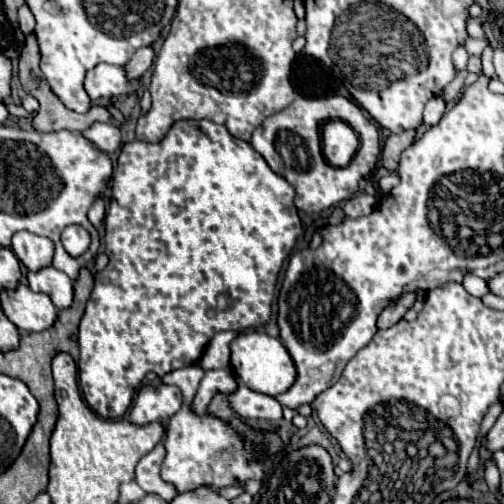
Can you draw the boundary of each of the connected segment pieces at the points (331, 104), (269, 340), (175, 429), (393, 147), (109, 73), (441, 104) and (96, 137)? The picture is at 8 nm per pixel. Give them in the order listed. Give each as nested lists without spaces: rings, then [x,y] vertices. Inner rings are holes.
[[[297,97],[289,107],[279,111],[277,115],[271,115],[261,123],[261,127],[255,129],[253,149],[263,155],[267,165],[281,177],[285,177],[295,187],[295,207],[305,213],[319,213],[327,207],[333,207],[341,201],[347,201],[351,195],[357,193],[357,185],[363,177],[367,177],[381,153],[381,141],[379,141],[379,129],[367,119],[367,115],[361,111],[357,103],[353,103],[347,97],[325,97],[325,99],[307,99]],[[335,115],[341,115],[341,121],[349,123],[353,131],[359,135],[359,149],[357,155],[351,159],[349,167],[331,167],[321,153],[321,137],[319,137],[319,125],[335,119]]]
[[[243,331],[231,341],[231,369],[243,385],[273,397],[285,393],[295,381],[295,365],[283,343],[261,331]]]
[[[193,365],[193,367],[175,369],[163,377],[163,379],[167,379],[167,383],[179,385],[179,389],[183,391],[183,397],[185,397],[181,411],[169,419],[169,427],[167,427],[167,435],[165,435],[167,455],[161,465],[163,481],[171,483],[177,489],[177,493],[197,491],[201,487],[211,487],[215,493],[219,493],[225,487],[245,487],[247,479],[261,481],[265,477],[265,471],[263,471],[265,463],[261,459],[261,455],[265,453],[263,443],[253,443],[253,441],[245,439],[243,433],[233,429],[233,425],[223,423],[223,419],[219,419],[215,415],[197,417],[189,409],[191,399],[197,393],[197,387],[199,387],[199,381],[203,379],[203,375],[205,375],[205,371],[199,365]]]
[[[415,129],[387,137],[385,147],[383,147],[383,167],[387,171],[397,171],[399,157],[401,157],[403,149],[407,149],[413,143],[413,139],[415,139]]]
[[[101,63],[85,75],[83,87],[91,99],[99,99],[99,97],[113,97],[113,95],[123,95],[123,93],[129,95],[137,89],[137,81],[129,83],[123,67]]]
[[[437,97],[437,99],[431,99],[427,105],[425,105],[425,111],[423,111],[423,125],[431,127],[431,125],[437,125],[441,121],[445,113],[445,101],[443,97]]]
[[[95,123],[85,129],[83,135],[105,153],[113,153],[121,143],[121,133],[113,123]]]

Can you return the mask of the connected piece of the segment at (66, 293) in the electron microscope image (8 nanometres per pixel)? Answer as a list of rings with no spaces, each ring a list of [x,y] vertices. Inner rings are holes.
[[[43,267],[39,271],[29,271],[27,273],[29,287],[33,291],[47,293],[57,309],[65,309],[73,301],[73,281],[63,273],[57,271],[55,267]]]

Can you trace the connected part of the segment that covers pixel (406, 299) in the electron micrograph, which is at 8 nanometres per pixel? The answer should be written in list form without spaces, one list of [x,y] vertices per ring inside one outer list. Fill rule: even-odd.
[[[407,293],[401,299],[395,299],[389,307],[385,307],[385,311],[379,315],[377,327],[379,329],[389,329],[395,323],[399,323],[403,319],[403,315],[407,313],[407,309],[411,309],[415,303],[415,293]]]

